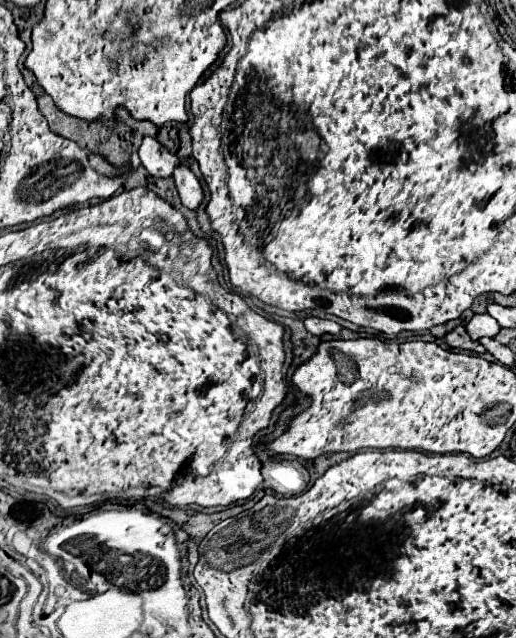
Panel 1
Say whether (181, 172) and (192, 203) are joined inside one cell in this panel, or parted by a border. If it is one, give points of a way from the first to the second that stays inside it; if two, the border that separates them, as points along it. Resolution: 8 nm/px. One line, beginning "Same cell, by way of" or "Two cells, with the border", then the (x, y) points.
Same cell, by way of (188, 177)

